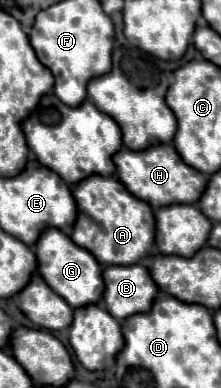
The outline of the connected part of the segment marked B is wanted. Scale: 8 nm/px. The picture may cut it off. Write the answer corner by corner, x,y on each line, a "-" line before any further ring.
143,264
129,266
107,266
103,270
105,278
105,306
111,316
125,320
127,316
149,312
151,304
159,292
153,282
149,268

